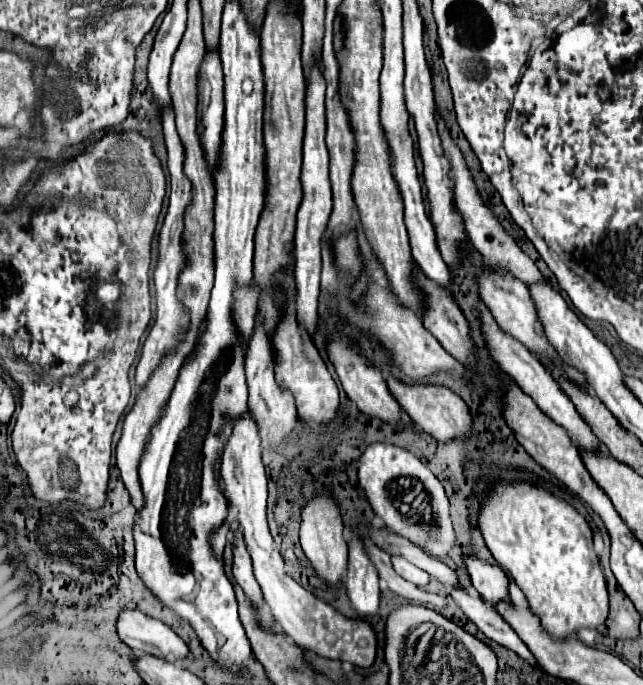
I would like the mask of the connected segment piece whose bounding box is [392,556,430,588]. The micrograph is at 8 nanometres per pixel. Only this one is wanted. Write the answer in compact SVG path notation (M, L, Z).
M392 556L392 564L394 564L394 570L396 570L404 580L416 584L418 588L428 586L428 582L430 582L430 574L428 574L428 572L416 568L414 564L406 562L406 560L400 558L400 556Z

